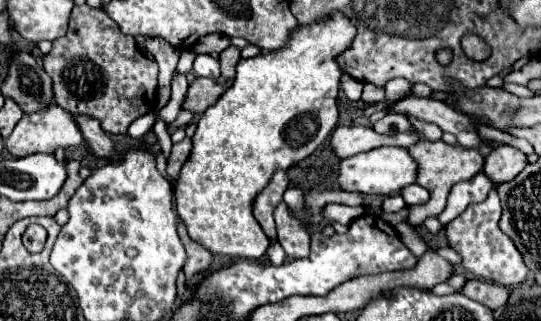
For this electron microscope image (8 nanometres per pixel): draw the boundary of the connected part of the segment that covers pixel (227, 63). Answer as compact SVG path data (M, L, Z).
M229 46L221 52L219 62L221 62L221 78L235 78L235 66L241 60L241 50L235 46Z

